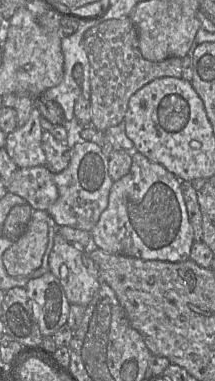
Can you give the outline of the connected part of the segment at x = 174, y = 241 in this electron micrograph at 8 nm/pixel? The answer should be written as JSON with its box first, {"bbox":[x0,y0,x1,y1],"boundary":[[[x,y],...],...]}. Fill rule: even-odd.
{"bbox":[90,151,195,262],"boundary":[[[133,151],[131,157],[130,171],[113,183],[108,206],[90,232],[92,246],[110,254],[142,260],[182,262],[189,259],[195,239],[181,180],[138,151]]]}

